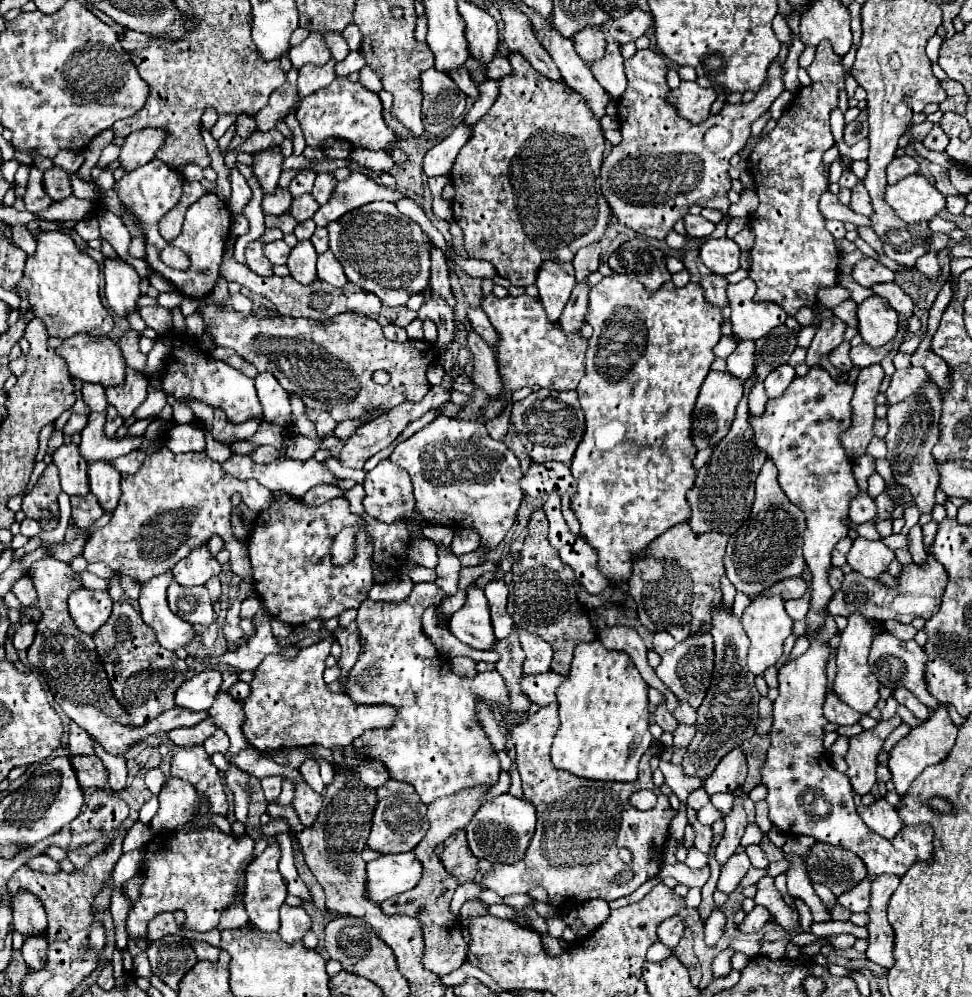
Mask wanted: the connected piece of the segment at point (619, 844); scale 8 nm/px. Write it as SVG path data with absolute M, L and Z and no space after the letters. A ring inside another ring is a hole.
M550 704L540 708L534 716L528 716L526 724L520 724L512 730L524 798L536 808L536 832L522 860L512 864L498 864L490 874L484 876L480 884L500 896L530 892L534 886L542 886L550 896L550 904L562 914L590 898L602 898L610 902L622 896L630 896L646 880L654 878L662 866L660 853L664 852L664 842L668 838L668 826L674 812L668 798L652 784L652 770L648 764L652 756L662 752L660 740L654 740L642 756L636 782L598 784L594 780L580 780L578 776L556 770L552 766L550 744L558 724L558 704ZM642 788L652 790L658 796L656 806L648 812L640 812L628 804L628 796ZM620 848L632 850L632 864L624 864L618 858ZM626 870L632 870L634 876L630 882L618 886L614 878Z

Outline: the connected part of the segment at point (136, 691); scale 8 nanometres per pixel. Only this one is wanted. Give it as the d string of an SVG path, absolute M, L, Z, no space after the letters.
M114 604L114 610L108 622L94 632L94 642L102 666L108 674L112 692L116 700L126 708L130 724L144 726L162 712L174 708L174 692L186 680L186 662L180 660L174 652L162 648L154 636L154 630L146 626L140 612L130 604Z

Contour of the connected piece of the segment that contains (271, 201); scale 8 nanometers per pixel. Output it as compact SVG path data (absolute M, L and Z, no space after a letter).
M276 190L274 196L264 196L264 202L262 202L262 210L264 214L272 214L272 216L280 216L284 214L288 208L290 208L290 202L292 202L292 196L288 190Z

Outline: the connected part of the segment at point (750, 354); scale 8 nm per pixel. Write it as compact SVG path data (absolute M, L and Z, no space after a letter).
M742 340L738 348L726 358L726 372L740 380L748 380L754 374L754 342Z

